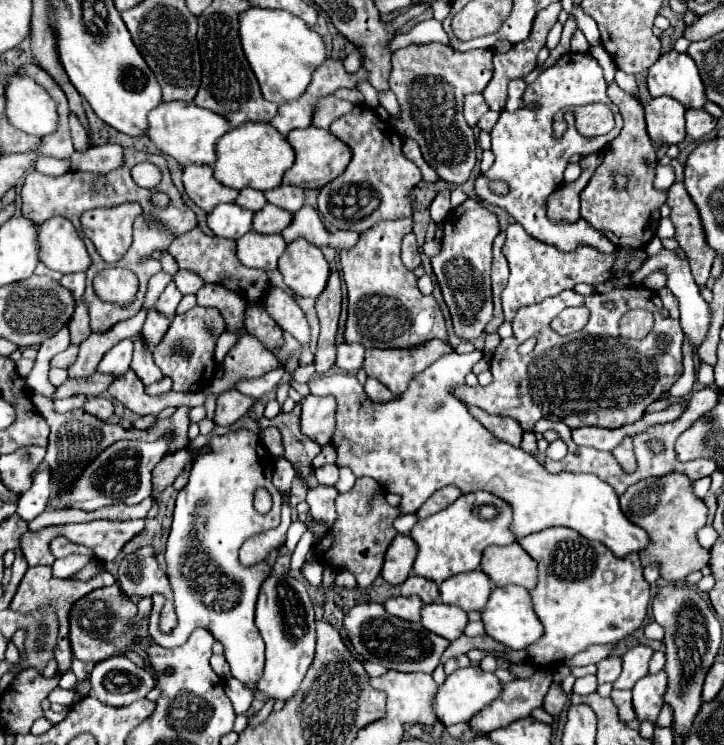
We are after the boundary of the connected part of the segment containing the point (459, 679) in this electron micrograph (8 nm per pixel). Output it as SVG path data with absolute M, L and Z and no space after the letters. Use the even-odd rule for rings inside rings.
M469 665L449 675L447 681L439 687L437 697L435 697L435 713L445 727L455 725L455 723L467 723L475 713L479 713L483 707L495 701L501 695L501 691L503 691L503 685L495 677L495 673L485 673L483 669Z

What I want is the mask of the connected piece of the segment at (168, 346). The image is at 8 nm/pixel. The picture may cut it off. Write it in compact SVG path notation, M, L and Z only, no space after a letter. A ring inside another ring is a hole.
M197 305L183 315L175 315L167 335L163 337L163 343L159 343L159 347L155 347L153 351L153 359L157 367L173 381L173 391L187 393L191 389L201 389L207 385L207 381L213 379L215 367L217 367L213 359L213 349L215 349L217 337L223 331L225 331L223 317L215 309Z

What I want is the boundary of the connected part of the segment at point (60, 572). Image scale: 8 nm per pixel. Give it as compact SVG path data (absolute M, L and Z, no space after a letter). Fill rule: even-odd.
M69 555L69 557L57 559L53 563L53 577L67 579L67 577L79 573L87 565L87 561L89 561L89 557L85 557L85 555Z

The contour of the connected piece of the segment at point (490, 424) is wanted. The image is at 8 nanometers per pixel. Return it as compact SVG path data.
M469 407L469 413L487 429L491 431L497 439L513 445L513 447L519 447L521 445L521 439L523 439L523 429L519 427L519 423L515 423L513 419L503 419L503 417L497 417L497 415L487 415L483 409L479 407Z

